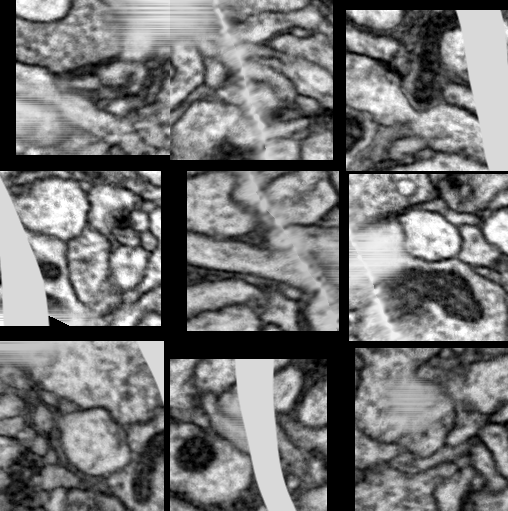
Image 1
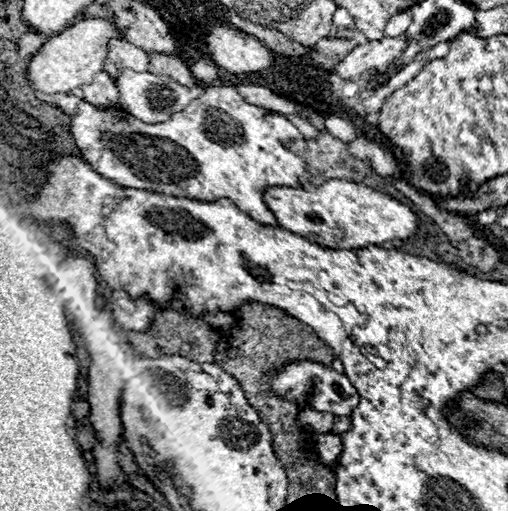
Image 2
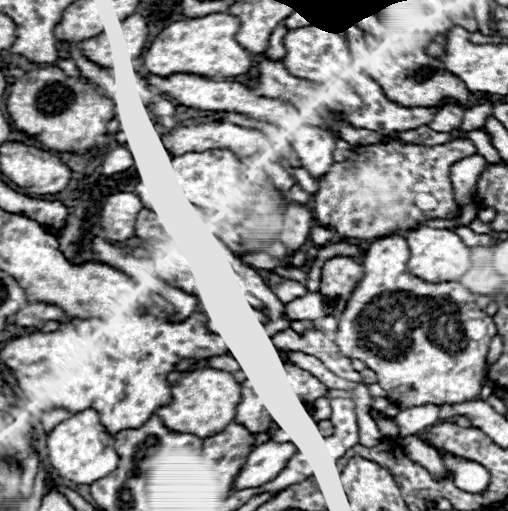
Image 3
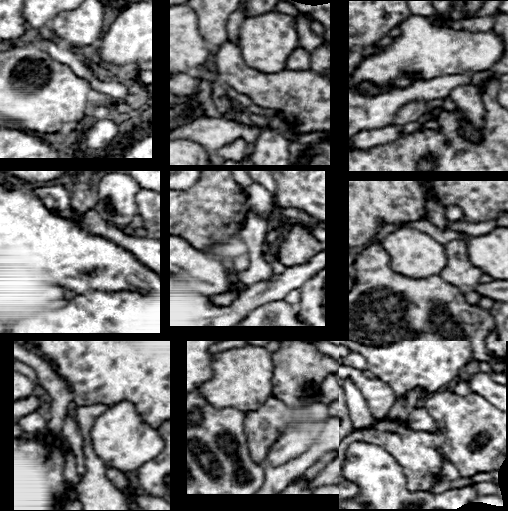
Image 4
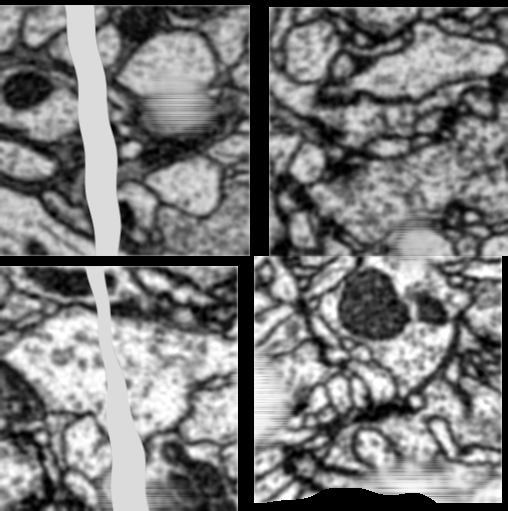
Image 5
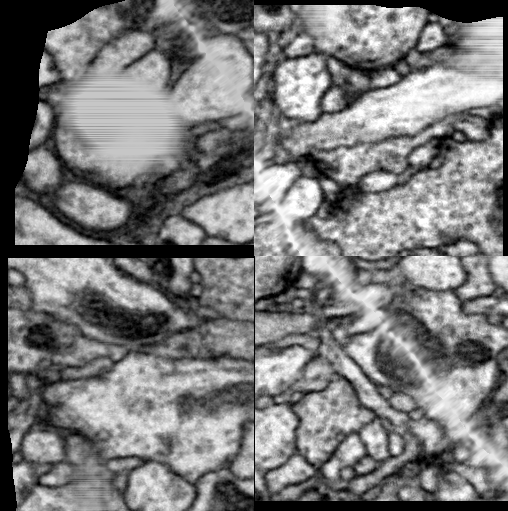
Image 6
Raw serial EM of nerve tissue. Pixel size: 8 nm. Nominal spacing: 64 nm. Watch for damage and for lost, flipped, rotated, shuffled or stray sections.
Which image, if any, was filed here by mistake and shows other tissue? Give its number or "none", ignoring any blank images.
2

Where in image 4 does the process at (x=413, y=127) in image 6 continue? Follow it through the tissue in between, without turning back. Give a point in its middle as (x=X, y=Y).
(x=422, y=53)

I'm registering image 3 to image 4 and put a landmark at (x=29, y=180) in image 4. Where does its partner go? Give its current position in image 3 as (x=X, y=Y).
(x=33, y=197)

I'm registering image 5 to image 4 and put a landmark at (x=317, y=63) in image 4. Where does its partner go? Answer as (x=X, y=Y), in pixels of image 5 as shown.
(x=357, y=69)

